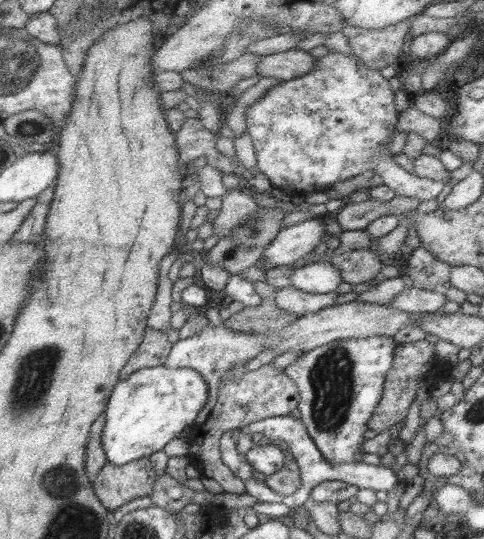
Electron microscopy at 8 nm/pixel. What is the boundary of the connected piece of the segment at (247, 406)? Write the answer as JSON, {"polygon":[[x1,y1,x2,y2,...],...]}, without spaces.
{"polygon":[[246,362,231,365,219,379,217,396,210,409,204,411,200,419,190,431,187,439,187,462,194,467,201,476,214,479,227,493,241,494,245,485,220,460,218,452,218,439,230,429,239,429,254,421,272,416,288,416,292,409,297,408,299,402,299,389,285,374,282,368,275,367,268,362,258,369,248,370]]}

